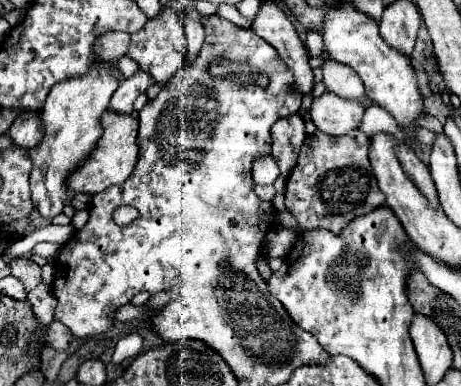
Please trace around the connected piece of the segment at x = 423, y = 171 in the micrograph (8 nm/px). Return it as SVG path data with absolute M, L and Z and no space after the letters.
M402 143L396 145L396 155L398 161L404 169L404 173L416 183L416 187L430 199L430 203L438 203L438 191L434 187L434 181L430 177L430 169L416 157L414 151L410 151L410 147L402 147Z

